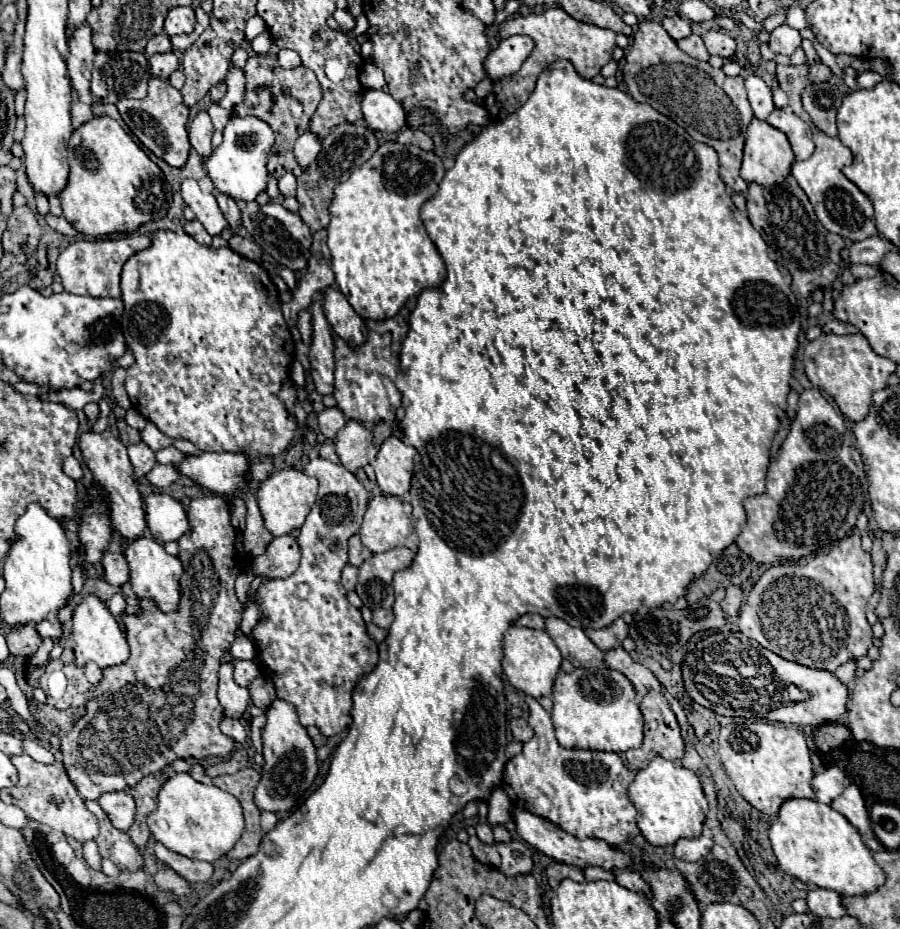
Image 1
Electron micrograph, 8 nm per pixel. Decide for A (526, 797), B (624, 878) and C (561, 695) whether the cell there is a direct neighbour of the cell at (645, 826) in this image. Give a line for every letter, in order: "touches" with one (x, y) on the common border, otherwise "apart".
A: touches (633, 804)
B: apart
C: apart

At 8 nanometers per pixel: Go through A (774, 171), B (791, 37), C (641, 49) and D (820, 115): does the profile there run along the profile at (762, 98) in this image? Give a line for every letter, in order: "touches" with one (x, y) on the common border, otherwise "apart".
A: touches (759, 118)
B: apart
C: touches (747, 98)
D: apart

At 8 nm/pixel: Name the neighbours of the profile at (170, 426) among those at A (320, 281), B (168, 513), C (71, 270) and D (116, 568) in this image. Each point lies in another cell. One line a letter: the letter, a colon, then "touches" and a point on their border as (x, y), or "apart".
A: touches (283, 317)
B: apart
C: touches (125, 262)
D: apart

